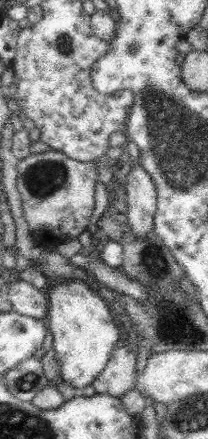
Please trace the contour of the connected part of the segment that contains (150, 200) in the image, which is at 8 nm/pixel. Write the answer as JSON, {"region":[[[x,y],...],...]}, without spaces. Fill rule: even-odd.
{"region":[[[140,162],[132,166],[124,184],[128,224],[136,239],[145,240],[149,236],[148,232],[154,228],[157,209],[156,188]]]}

